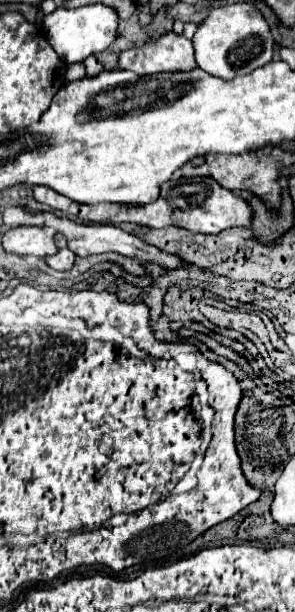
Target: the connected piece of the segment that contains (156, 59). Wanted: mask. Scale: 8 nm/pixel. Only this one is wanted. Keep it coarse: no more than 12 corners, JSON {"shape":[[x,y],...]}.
{"shape":[[166,33],[120,53],[138,75],[192,71],[192,43]]}

